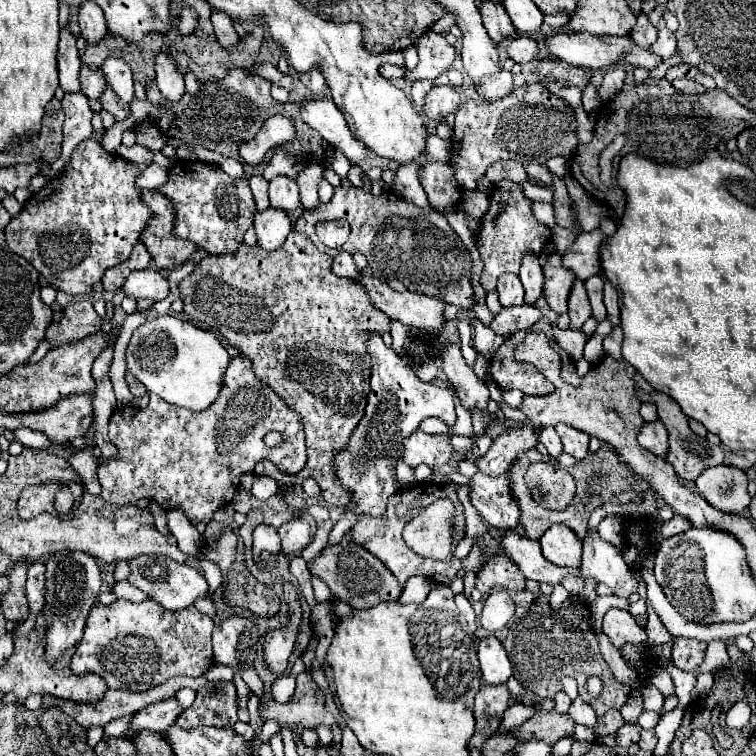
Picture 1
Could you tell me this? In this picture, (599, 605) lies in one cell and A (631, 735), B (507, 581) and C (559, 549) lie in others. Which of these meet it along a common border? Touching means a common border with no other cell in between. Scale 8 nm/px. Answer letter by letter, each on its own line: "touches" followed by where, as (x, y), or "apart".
A: apart
B: apart
C: apart

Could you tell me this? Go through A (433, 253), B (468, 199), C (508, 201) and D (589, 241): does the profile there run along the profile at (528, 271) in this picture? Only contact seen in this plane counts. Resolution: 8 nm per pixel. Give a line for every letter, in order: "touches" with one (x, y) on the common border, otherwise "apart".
A: apart
B: apart
C: touches (522, 258)
D: apart

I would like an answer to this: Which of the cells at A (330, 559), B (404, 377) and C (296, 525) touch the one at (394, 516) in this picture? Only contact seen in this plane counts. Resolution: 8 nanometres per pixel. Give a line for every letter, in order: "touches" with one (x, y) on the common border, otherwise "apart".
A: touches (377, 559)
B: touches (374, 515)
C: apart

